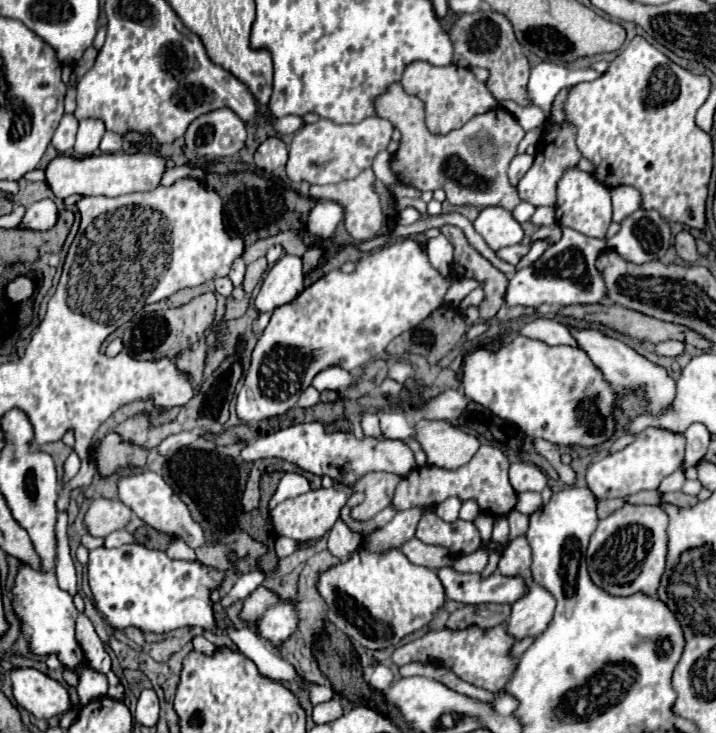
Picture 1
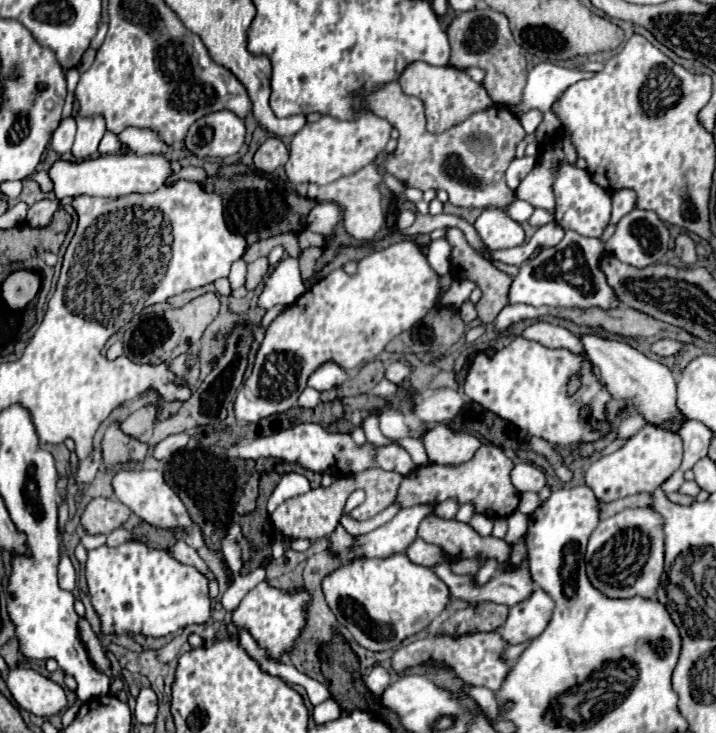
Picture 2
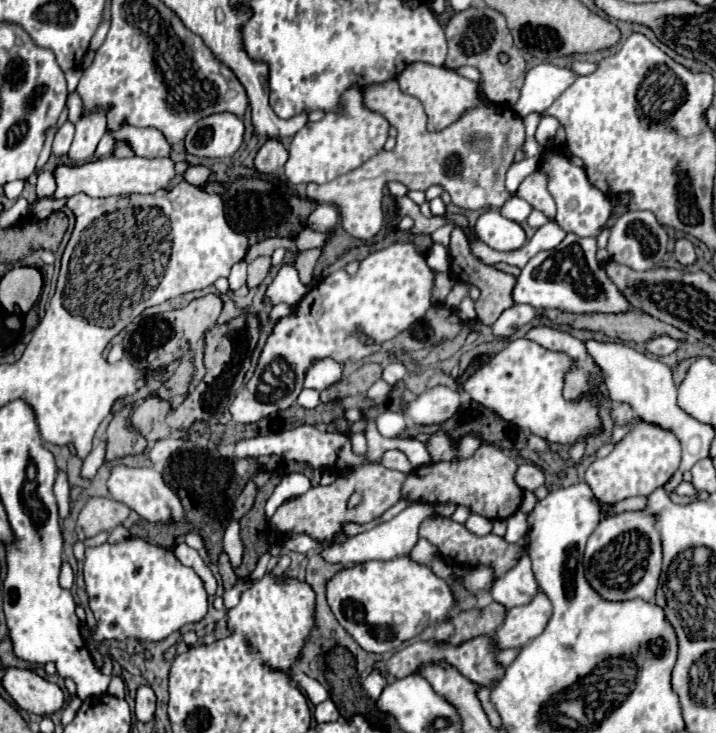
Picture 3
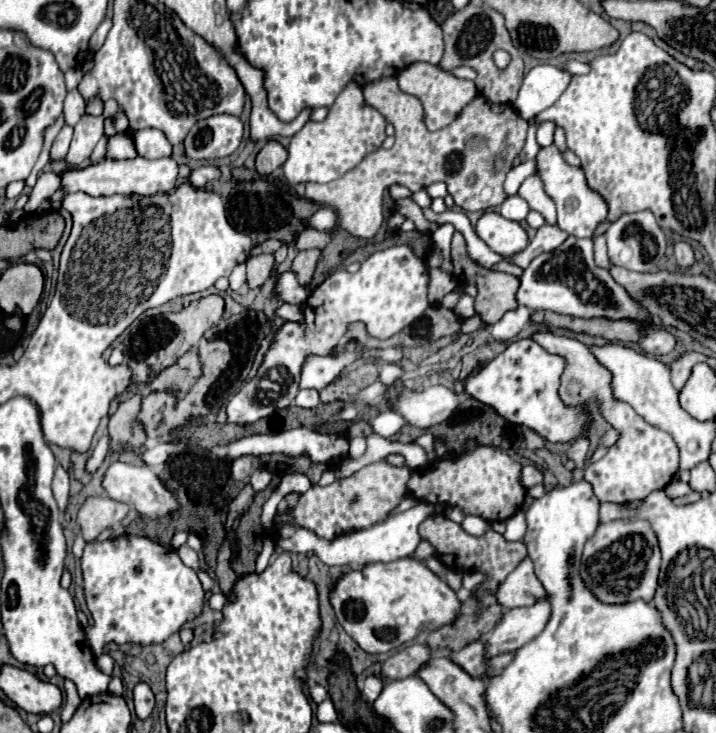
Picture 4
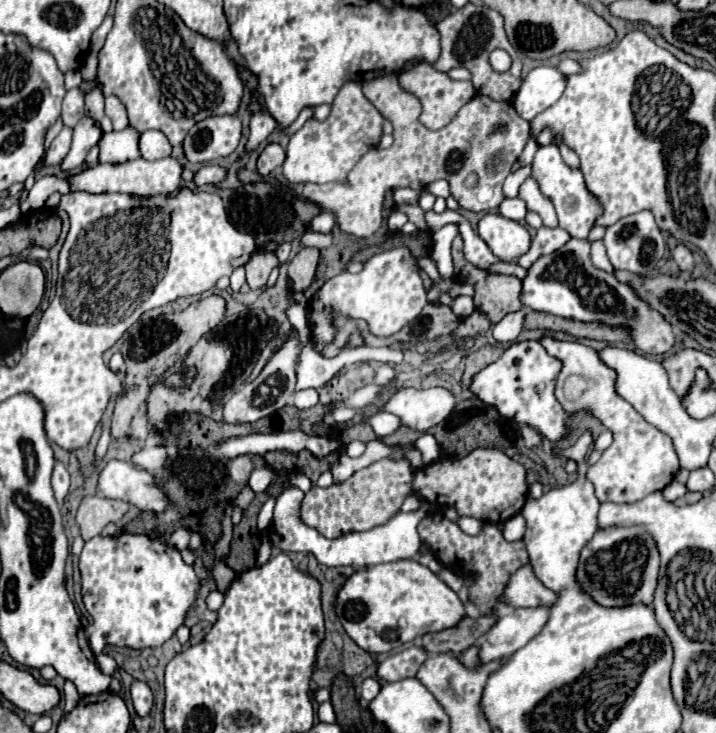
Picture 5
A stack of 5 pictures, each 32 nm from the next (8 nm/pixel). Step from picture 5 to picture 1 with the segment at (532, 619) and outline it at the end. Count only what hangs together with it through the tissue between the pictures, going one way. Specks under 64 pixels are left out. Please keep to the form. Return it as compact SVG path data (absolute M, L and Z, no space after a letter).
M532 584L528 592L514 602L508 620L508 632L514 634L516 640L522 640L526 636L538 636L550 624L554 608L554 596L546 588Z

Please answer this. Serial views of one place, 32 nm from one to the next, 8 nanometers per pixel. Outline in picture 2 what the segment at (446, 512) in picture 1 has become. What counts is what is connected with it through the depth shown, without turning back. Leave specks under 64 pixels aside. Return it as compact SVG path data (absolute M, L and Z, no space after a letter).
M444 500L444 502L434 506L434 514L444 518L444 520L452 520L452 518L456 518L458 508L460 508L460 504L456 500Z

